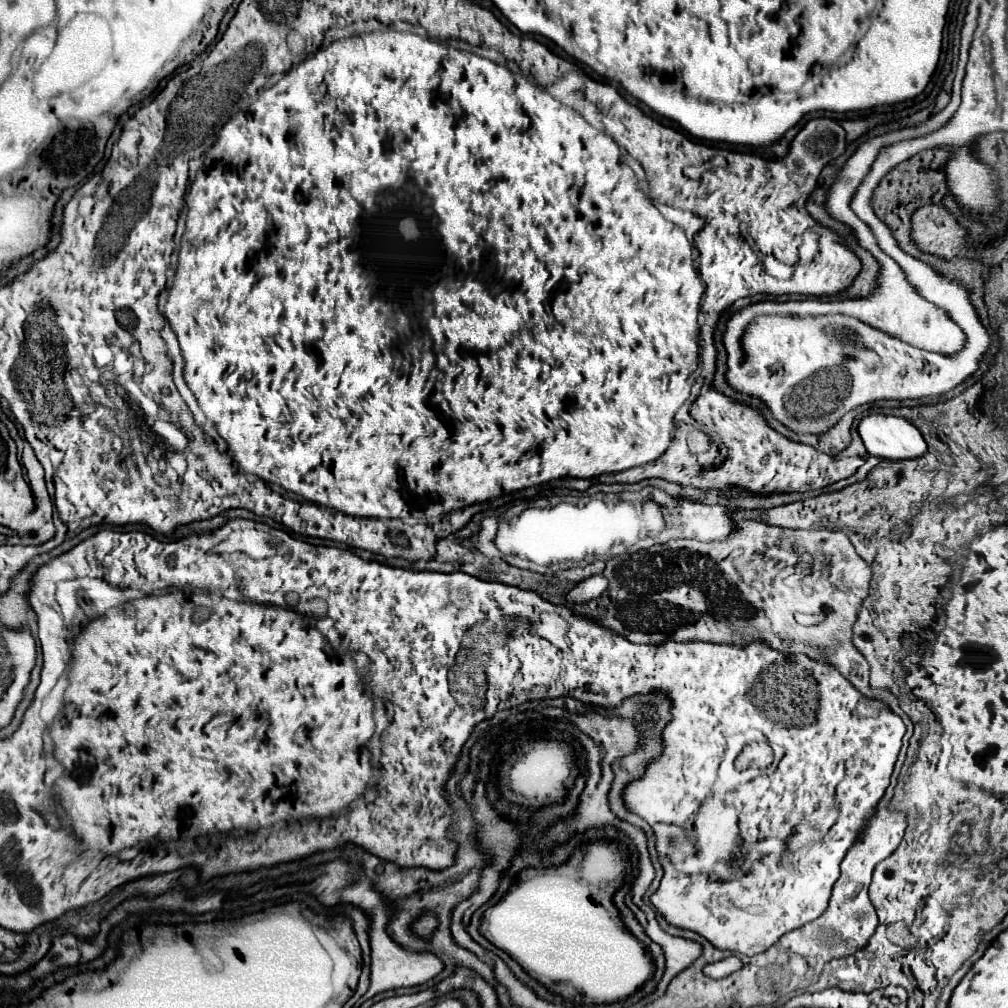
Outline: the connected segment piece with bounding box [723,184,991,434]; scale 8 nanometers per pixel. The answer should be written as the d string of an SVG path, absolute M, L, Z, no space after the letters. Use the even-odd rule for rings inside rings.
M831 186L831 192L827 194L827 208L829 208L829 212L837 218L837 220L841 220L841 222L845 222L847 226L851 226L853 230L855 230L855 234L859 236L859 244L861 246L865 246L865 248L869 248L871 246L871 252L875 250L877 254L883 254L883 250L889 254L889 256L893 256L899 264L901 264L901 268L905 270L905 274L907 274L907 280L919 290L919 294L923 294L927 300L931 300L931 302L935 302L939 308L943 308L963 330L965 330L965 334L967 334L967 344L965 344L965 350L959 354L959 356L943 356L943 354L933 354L931 352L931 364L925 364L925 356L923 356L923 352L905 352L905 342L901 342L899 340L899 344L895 344L895 348L891 348L891 344L879 344L879 336L887 336L885 332L879 332L879 330L875 330L875 328L871 328L871 326L867 326L867 324L861 324L859 320L855 320L855 318L847 318L847 316L827 316L827 314L835 314L837 312L837 308L833 308L833 302L829 302L829 304L823 304L823 302L819 302L819 300L801 300L801 302L785 302L785 304L777 304L777 302L759 302L759 304L751 304L751 306L747 306L745 310L741 310L739 314L735 314L729 322L727 322L727 332L725 332L725 336L723 336L723 342L725 342L725 348L727 348L727 366L729 366L729 372L727 372L727 382L735 388L735 390L739 390L739 392L743 392L743 394L749 394L749 396L757 396L757 398L761 398L767 406L769 406L769 410L773 412L773 416L781 422L781 424L785 424L787 428L791 428L791 430L795 430L795 432L811 432L811 434L821 434L821 432L825 432L825 430L829 430L833 424L837 424L849 410L853 410L853 408L857 408L857 406L861 406L861 404L869 404L869 402L875 402L875 400L905 400L905 398L923 398L923 396L941 396L941 394L945 394L945 392L949 392L949 390L953 390L955 386L959 386L961 382L965 382L969 376L973 376L977 370L979 370L979 362L981 362L981 356L989 350L989 346L991 346L991 338L989 338L989 334L987 334L987 330L985 330L985 326L981 324L981 320L979 320L979 316L977 316L977 312L975 312L975 306L971 304L971 298L969 298L969 290L967 290L967 286L963 284L963 282L959 282L959 280L951 280L951 278L945 278L943 274L939 274L931 264L927 264L927 262L923 262L923 260L919 260L919 258L915 258L915 256L911 256L911 254L907 254L907 252L903 252L901 250L901 246L899 246L899 242L895 240L895 236L893 236L893 230L889 228L889 226L885 226L881 220L876 216L874 210L871 206L871 228L869 226L865 226L865 224L861 224L861 220L855 216L855 212L851 212L851 200L853 196L839 196L837 198L837 194L839 194L839 190L835 192L835 188L839 188L839 186ZM739 336L743 336L743 348L745 348L745 352L747 352L747 358L745 358L745 366L753 366L755 370L751 370L751 368L743 368L743 348L739 348Z

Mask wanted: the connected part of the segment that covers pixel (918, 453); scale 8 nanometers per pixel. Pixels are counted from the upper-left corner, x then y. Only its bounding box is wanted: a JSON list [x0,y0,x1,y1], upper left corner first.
[859,416,927,460]

